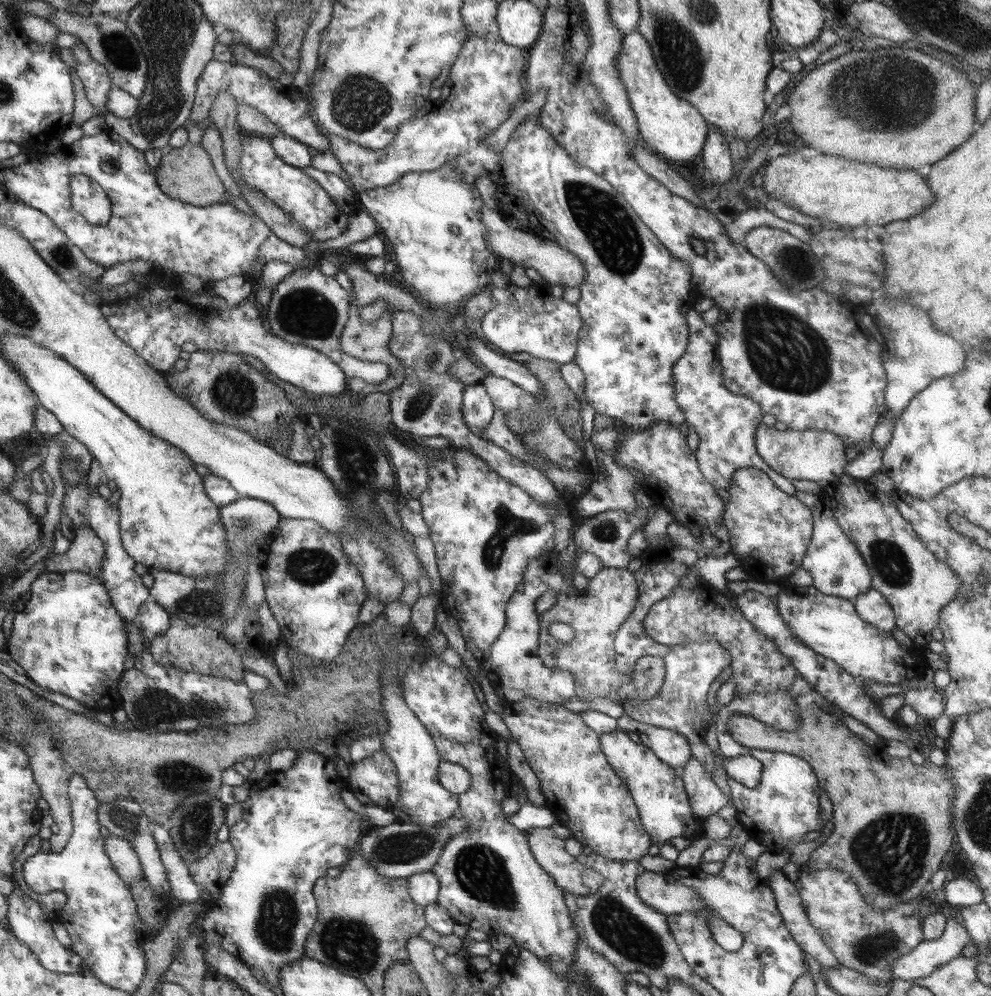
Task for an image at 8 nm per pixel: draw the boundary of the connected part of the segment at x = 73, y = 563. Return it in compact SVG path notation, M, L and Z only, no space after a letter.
M87 524L74 529L75 538L71 547L63 555L54 554L48 561L46 569L54 572L83 572L96 578L101 576L101 566L106 546L94 530Z

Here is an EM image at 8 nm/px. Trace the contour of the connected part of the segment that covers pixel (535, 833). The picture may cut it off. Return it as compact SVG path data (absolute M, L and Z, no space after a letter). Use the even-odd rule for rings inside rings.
M550 827L530 829L527 841L538 864L554 878L562 892L587 897L602 887L603 876L597 870L584 874L588 867L566 851L565 840Z

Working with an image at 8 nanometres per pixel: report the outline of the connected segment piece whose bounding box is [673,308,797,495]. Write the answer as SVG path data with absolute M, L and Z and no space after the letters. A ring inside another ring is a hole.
M693 308L688 309L687 347L673 368L676 404L684 413L686 423L695 428L699 437L695 457L700 472L715 489L727 489L736 470L756 468L765 472L786 494L796 494L792 481L772 470L757 453L755 432L758 424L762 423L764 413L754 400L734 394L724 386L720 359L717 356L717 336L714 327L703 321L701 314Z

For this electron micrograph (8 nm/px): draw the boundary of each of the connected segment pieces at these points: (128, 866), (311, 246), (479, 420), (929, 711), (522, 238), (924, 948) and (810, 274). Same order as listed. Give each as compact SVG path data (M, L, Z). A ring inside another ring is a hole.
M110 833L105 840L105 850L111 861L114 863L115 869L122 876L128 888L132 888L135 882L139 882L143 878L144 870L142 870L139 855L133 849L132 844L120 836Z
M362 210L356 215L350 216L347 229L339 237L331 238L325 241L311 241L304 248L304 254L324 252L324 250L338 250L347 248L355 242L362 242L378 233L379 226L376 221Z
M482 383L466 385L462 406L464 422L469 426L471 434L482 438L495 410L492 397L486 392L485 386Z
M928 685L924 689L908 689L904 694L904 704L910 704L922 719L936 719L945 712L943 693Z
M478 177L474 183L478 192L480 192L480 198L482 198L481 221L487 228L485 241L489 249L492 249L493 253L496 253L500 260L512 260L516 267L524 268L524 270L533 268L538 271L538 274L542 275L543 284L549 287L560 284L563 288L572 288L573 286L579 287L583 284L586 268L580 262L580 258L576 258L577 256L573 252L566 250L557 242L546 237L537 236L523 228L512 228L503 219L497 207L497 202L494 200L494 192L496 192L496 188L499 186L496 177Z
M947 918L942 935L921 942L914 950L891 964L893 979L914 980L927 977L942 965L961 955L964 945L975 943L960 919Z
M769 226L754 228L746 234L743 244L750 254L762 261L770 269L770 273L790 290L819 288L827 279L822 270L822 261L814 254L809 244L802 242L785 230Z

